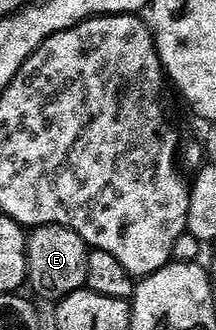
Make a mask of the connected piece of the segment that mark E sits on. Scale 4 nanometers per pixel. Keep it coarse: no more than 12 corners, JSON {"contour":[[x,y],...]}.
{"contour":[[59,225],[31,228],[28,289],[57,303],[86,288],[91,248]]}

